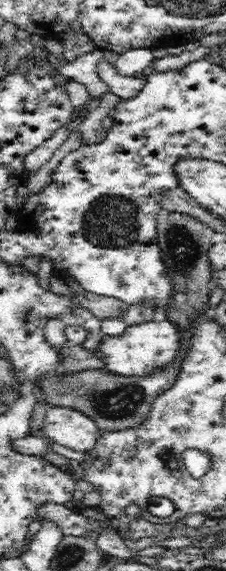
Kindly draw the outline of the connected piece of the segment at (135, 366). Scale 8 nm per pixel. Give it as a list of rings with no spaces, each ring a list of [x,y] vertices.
[[[159,317],[154,321],[129,325],[120,335],[102,334],[98,350],[104,355],[104,369],[107,372],[128,376],[152,373],[156,368],[168,365],[177,354],[178,334],[172,323]]]

